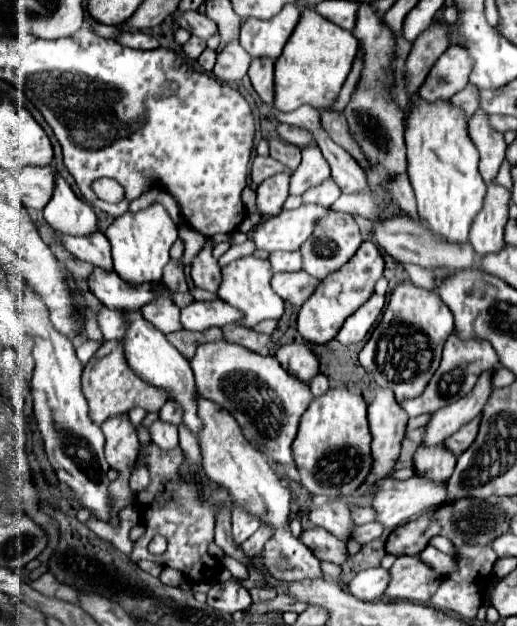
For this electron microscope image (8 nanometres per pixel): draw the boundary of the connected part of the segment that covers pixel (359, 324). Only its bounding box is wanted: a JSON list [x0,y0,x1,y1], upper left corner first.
[336,294,384,346]

